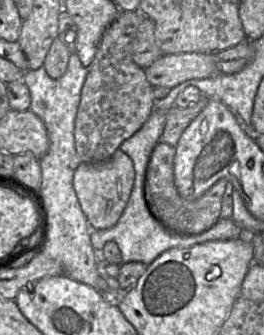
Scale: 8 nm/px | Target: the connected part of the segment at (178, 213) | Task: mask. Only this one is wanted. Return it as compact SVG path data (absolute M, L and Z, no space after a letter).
M174 157L171 161L168 158L162 158L159 168L160 194L149 194L145 190L147 205L152 215L161 223L161 225L172 230L185 231L191 235L200 234L211 228L219 219L228 219L232 217L233 199L232 185L228 184L227 179L219 179L215 182L201 197L196 200L186 200L178 193L174 183Z

